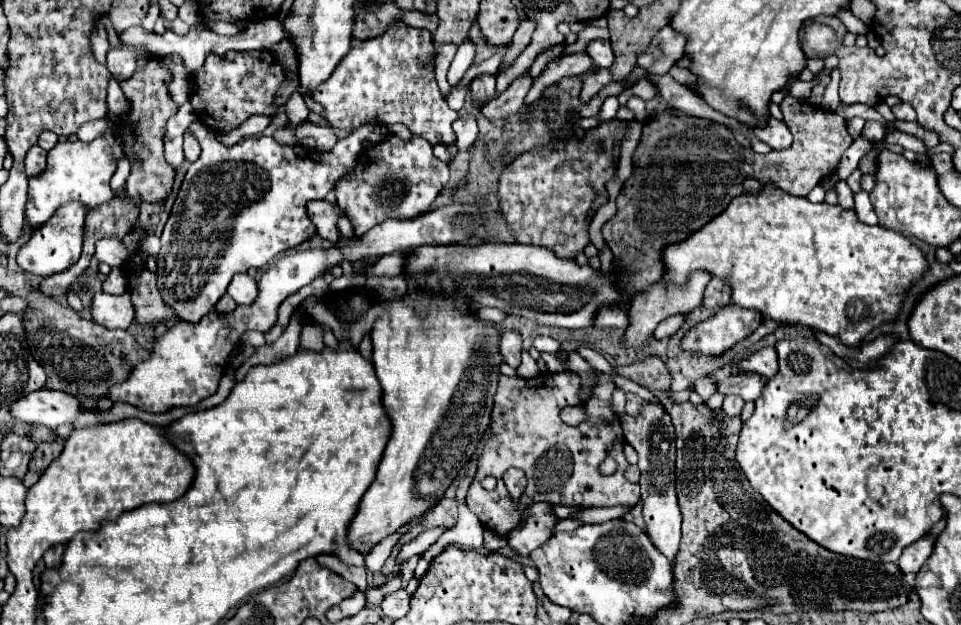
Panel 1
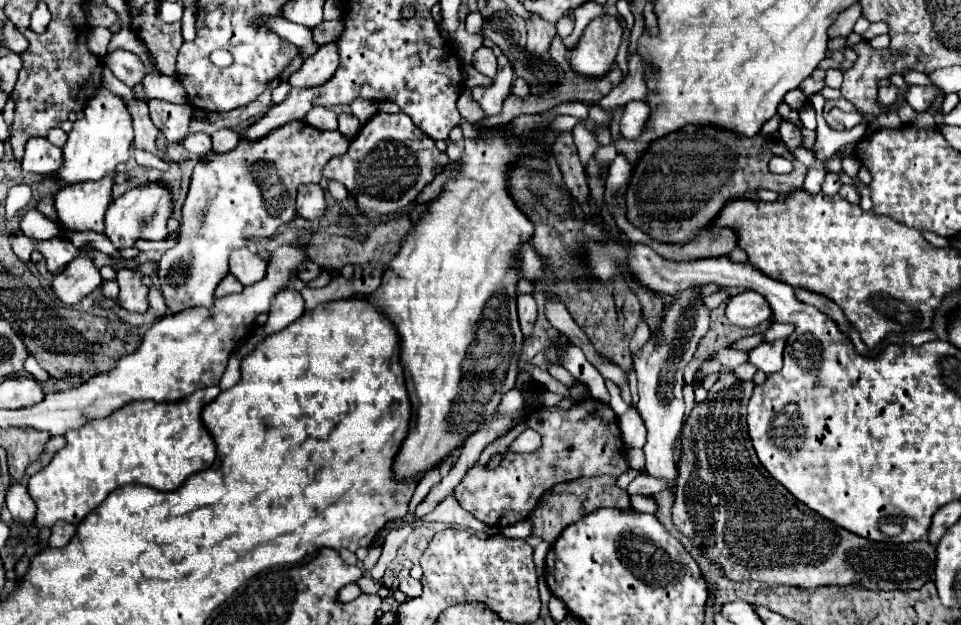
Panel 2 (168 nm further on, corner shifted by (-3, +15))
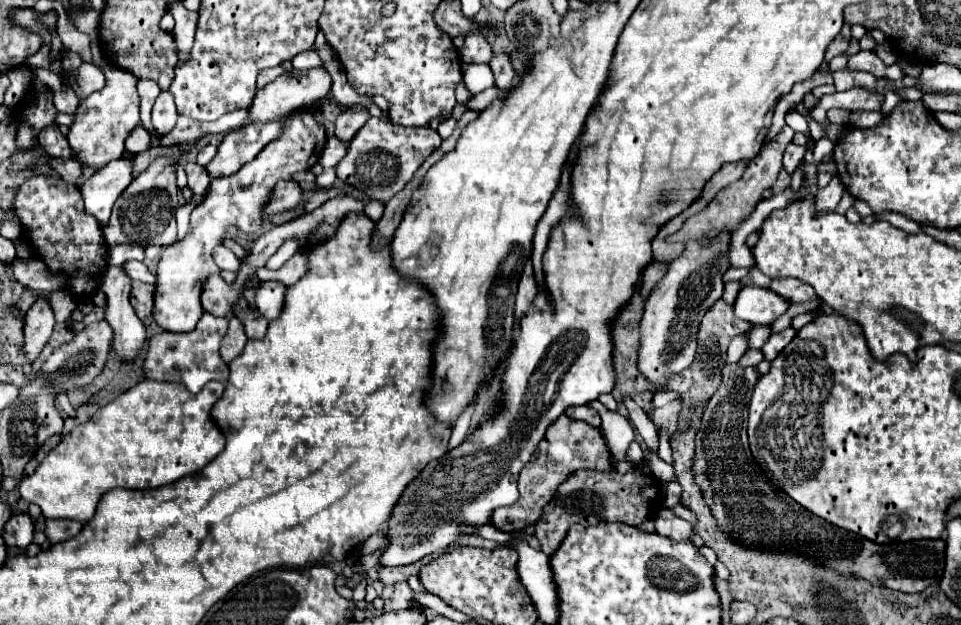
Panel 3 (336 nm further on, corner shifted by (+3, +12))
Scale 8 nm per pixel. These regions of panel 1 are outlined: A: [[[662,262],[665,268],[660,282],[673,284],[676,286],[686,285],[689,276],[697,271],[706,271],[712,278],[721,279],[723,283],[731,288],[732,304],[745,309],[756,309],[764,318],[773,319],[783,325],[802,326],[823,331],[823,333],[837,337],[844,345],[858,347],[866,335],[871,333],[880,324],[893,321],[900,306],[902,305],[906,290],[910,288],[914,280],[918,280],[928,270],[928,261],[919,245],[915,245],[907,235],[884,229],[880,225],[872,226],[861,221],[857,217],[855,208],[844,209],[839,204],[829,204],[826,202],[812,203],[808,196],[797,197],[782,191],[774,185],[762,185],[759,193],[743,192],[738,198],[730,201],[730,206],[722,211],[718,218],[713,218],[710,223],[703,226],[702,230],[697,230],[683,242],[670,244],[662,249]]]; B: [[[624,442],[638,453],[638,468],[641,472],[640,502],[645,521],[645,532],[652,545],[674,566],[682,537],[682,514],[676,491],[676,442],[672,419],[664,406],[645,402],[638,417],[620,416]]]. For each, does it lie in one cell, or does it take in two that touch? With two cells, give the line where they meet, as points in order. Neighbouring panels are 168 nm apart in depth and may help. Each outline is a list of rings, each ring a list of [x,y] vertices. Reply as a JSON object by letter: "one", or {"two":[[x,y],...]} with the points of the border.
{"A":"one","B":"one"}

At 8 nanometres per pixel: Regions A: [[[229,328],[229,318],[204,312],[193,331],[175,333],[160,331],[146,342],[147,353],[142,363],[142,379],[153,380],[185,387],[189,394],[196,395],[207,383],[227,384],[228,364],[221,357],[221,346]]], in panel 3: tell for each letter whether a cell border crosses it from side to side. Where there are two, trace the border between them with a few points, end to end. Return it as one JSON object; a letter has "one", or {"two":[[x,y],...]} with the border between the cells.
{"A":"one"}

